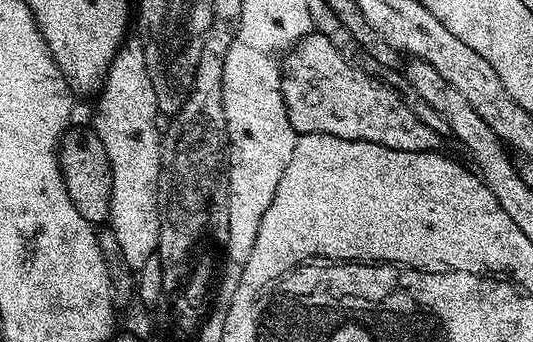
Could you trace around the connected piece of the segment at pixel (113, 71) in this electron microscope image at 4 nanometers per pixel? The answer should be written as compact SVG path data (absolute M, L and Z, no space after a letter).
M133 43L130 49L125 47L118 52L97 99L97 114L91 121L91 128L99 135L111 167L111 211L107 225L113 230L115 239L119 239L123 259L127 259L129 266L136 271L143 267L143 263L147 263L147 259L155 256L161 234L161 210L157 207L155 191L159 187L163 136L159 125L157 129L159 114L155 103L155 87L151 87L151 79L145 70L145 52L141 50L140 44Z

